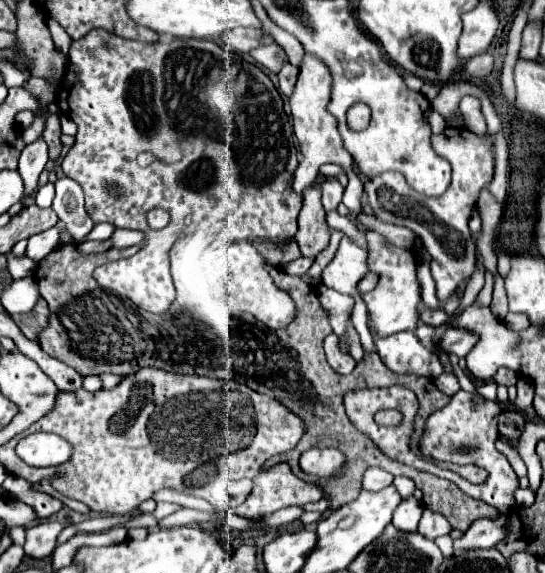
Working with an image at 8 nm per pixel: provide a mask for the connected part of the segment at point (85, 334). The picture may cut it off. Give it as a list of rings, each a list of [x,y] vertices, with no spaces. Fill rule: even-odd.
[[[62,230],[60,234],[60,246],[56,250],[52,250],[40,264],[38,268],[34,270],[34,278],[38,280],[38,288],[40,288],[40,294],[44,296],[44,300],[48,302],[50,306],[50,324],[38,334],[38,344],[40,348],[50,354],[52,358],[58,358],[60,362],[68,364],[70,368],[74,368],[76,372],[80,372],[82,376],[88,376],[88,374],[104,374],[104,372],[112,372],[112,374],[120,374],[120,376],[130,376],[130,374],[136,374],[138,370],[142,368],[160,368],[160,370],[166,370],[166,372],[176,372],[176,374],[196,374],[196,376],[210,376],[210,378],[230,378],[232,380],[238,380],[240,384],[246,384],[248,388],[252,388],[254,392],[260,392],[260,394],[266,394],[278,402],[282,402],[292,414],[296,414],[298,418],[302,418],[304,426],[306,426],[306,432],[302,436],[302,440],[298,442],[298,446],[290,452],[278,456],[274,456],[268,459],[264,467],[269,468],[280,462],[288,462],[292,472],[298,478],[315,483],[316,486],[320,486],[320,490],[324,492],[324,498],[330,500],[330,510],[338,510],[340,506],[352,502],[352,498],[356,498],[356,494],[360,492],[360,482],[362,482],[362,474],[366,468],[372,468],[372,466],[378,466],[394,476],[406,476],[406,478],[412,478],[416,482],[416,486],[420,490],[424,490],[424,498],[422,498],[422,504],[424,508],[432,510],[432,512],[438,512],[442,514],[446,520],[450,523],[452,528],[459,529],[465,532],[472,522],[480,520],[480,518],[500,518],[500,510],[496,510],[494,506],[486,504],[486,502],[480,502],[480,500],[474,500],[470,498],[468,494],[464,494],[456,484],[444,480],[444,478],[438,478],[434,474],[428,474],[428,472],[420,472],[412,466],[406,466],[406,464],[400,464],[400,462],[394,462],[390,460],[386,454],[382,454],[382,450],[366,438],[366,434],[358,432],[352,422],[348,420],[346,412],[342,412],[342,396],[350,390],[360,390],[360,388],[384,388],[384,386],[394,386],[394,384],[402,384],[406,388],[410,388],[416,396],[418,396],[418,402],[420,402],[420,410],[418,410],[418,416],[422,418],[422,422],[426,422],[426,418],[440,410],[442,406],[446,406],[450,402],[450,396],[442,394],[432,380],[428,378],[422,378],[422,376],[400,376],[392,370],[388,370],[384,366],[384,362],[380,360],[378,354],[364,354],[364,362],[360,362],[354,372],[350,376],[340,376],[338,372],[334,372],[330,368],[330,364],[326,362],[326,356],[324,356],[324,348],[322,348],[322,342],[324,338],[332,332],[330,326],[328,312],[325,310],[318,310],[314,312],[314,300],[318,300],[318,294],[314,290],[308,290],[308,286],[304,284],[306,290],[298,290],[296,288],[296,278],[284,274],[282,270],[278,268],[270,268],[270,274],[276,282],[276,286],[280,286],[282,290],[286,290],[294,304],[296,304],[296,318],[294,322],[290,322],[286,328],[282,330],[270,330],[266,328],[262,322],[258,322],[252,314],[238,314],[238,316],[232,316],[230,314],[230,322],[216,322],[216,318],[206,318],[206,314],[202,314],[202,308],[198,306],[190,306],[188,302],[180,302],[176,300],[172,304],[172,308],[166,312],[166,314],[152,314],[152,312],[144,312],[140,308],[136,308],[132,302],[128,302],[126,298],[120,298],[100,286],[96,286],[96,282],[92,282],[92,270],[100,264],[106,264],[110,262],[110,258],[106,254],[128,254],[132,256],[138,248],[132,246],[132,248],[124,248],[124,250],[118,250],[118,248],[110,248],[108,252],[102,252],[102,254],[80,254],[76,242],[72,239],[72,236],[65,230]],[[309,448],[340,448],[344,450],[346,458],[348,458],[348,466],[346,466],[346,474],[340,477],[333,478],[322,478],[312,479],[310,475],[305,474],[300,470],[299,457],[305,450]]]

